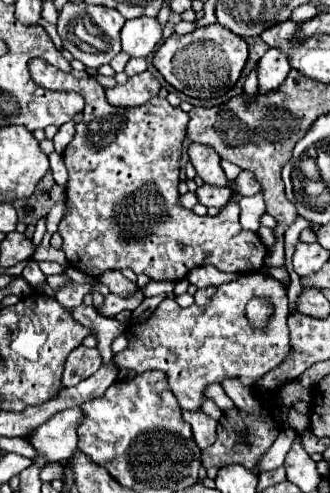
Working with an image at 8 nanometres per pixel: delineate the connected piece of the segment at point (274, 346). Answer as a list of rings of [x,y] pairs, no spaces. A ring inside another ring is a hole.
[[[260,273],[242,275],[232,283],[220,285],[204,307],[192,305],[184,309],[174,299],[164,299],[148,321],[126,327],[128,347],[116,355],[116,363],[122,369],[132,369],[136,373],[148,369],[166,373],[180,407],[194,411],[200,409],[204,389],[210,383],[238,377],[242,385],[252,387],[258,377],[282,363],[290,351],[286,319],[288,299],[282,283],[272,277],[262,277]],[[262,295],[270,297],[274,313],[264,329],[254,329],[250,321],[246,321],[246,301]]]

